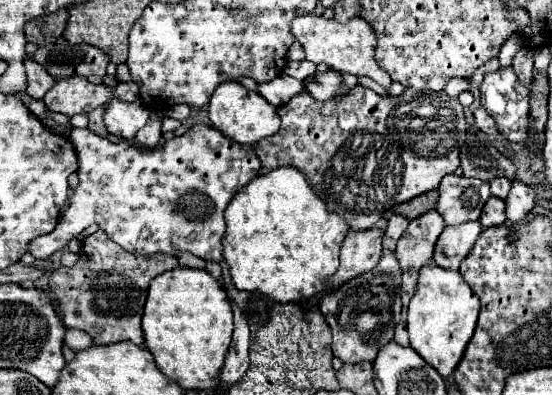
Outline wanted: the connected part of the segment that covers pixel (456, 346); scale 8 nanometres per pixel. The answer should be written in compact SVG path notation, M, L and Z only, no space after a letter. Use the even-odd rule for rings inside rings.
M423 266L417 278L417 290L407 306L407 330L411 348L431 364L443 378L449 378L461 360L467 342L473 336L479 314L479 298L459 272Z

